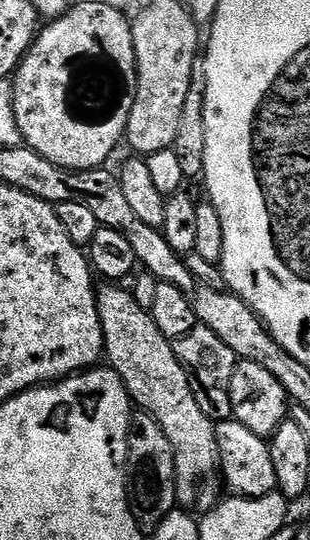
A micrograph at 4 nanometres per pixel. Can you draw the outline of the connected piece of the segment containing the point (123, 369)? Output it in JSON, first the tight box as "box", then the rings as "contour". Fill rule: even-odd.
{"box":[96,283,223,515],"contour":[[[101,283],[96,290],[108,368],[119,375],[130,402],[140,412],[148,413],[171,443],[178,506],[193,515],[210,513],[223,497],[217,430],[195,403],[195,389],[175,355],[174,342],[159,331],[152,312],[138,303],[132,288],[121,283]]]}

